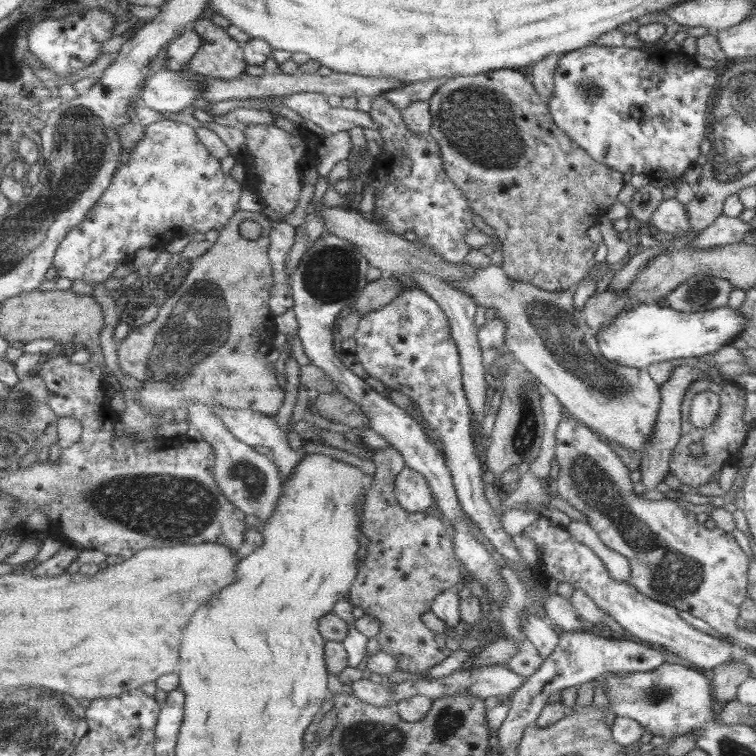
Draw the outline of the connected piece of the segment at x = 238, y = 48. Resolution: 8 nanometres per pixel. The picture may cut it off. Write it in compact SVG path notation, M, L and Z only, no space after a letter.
M199 17L193 29L199 33L202 38L201 46L197 54L189 62L191 72L199 73L201 76L214 77L217 79L234 80L245 73L248 62L241 42L237 42L227 34L227 29L217 26L209 18Z

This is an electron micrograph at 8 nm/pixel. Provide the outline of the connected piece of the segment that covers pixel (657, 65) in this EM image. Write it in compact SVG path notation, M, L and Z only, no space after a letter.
M587 45L559 57L547 108L555 126L595 162L626 177L643 174L649 181L671 179L681 177L699 156L699 142L708 130L705 115L717 88L718 76L717 69L700 68L693 56L674 47L657 47L655 52L647 53L625 46Z

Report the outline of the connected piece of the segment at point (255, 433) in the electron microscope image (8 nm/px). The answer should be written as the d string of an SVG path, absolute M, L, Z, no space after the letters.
M215 405L213 411L241 442L249 446L266 446L273 451L283 480L289 478L304 459L305 453L293 450L287 442L287 430L271 416L255 410L238 410Z

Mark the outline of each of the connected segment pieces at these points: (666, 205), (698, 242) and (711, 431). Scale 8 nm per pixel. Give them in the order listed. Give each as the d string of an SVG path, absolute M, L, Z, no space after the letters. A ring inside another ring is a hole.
M663 199L655 208L650 223L660 232L684 232L688 230L688 220L685 205L676 199Z
M720 214L715 220L702 228L697 235L687 243L691 248L708 249L714 246L741 242L743 234L748 232L748 224L738 217L731 218Z
M709 379L693 381L684 392L680 405L680 437L668 459L668 472L675 475L682 484L692 488L707 483L713 472L720 470L725 465L736 465L739 460L739 451L749 430L743 422L744 391L733 382L713 383ZM707 390L715 394L719 407L713 417L712 423L707 428L695 428L690 425L689 412L692 398L699 392ZM689 444L699 444L703 448L702 456L692 456Z

